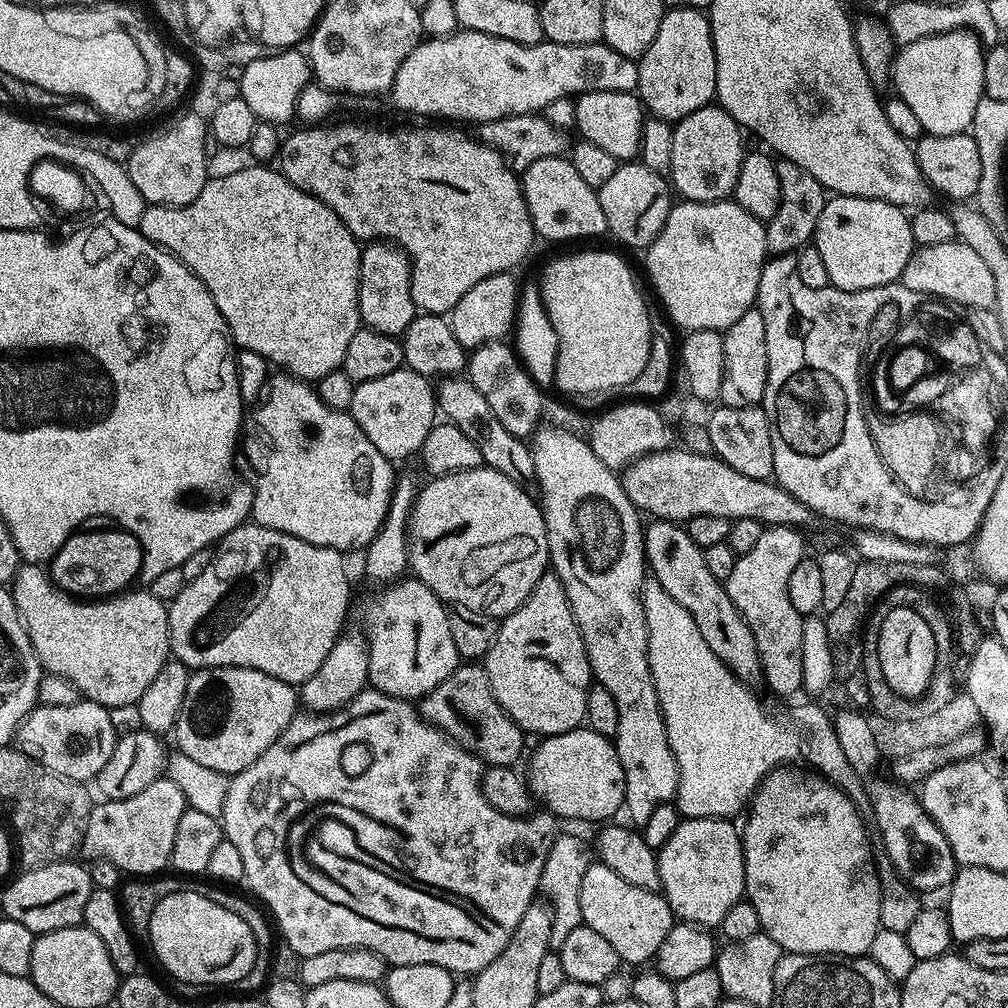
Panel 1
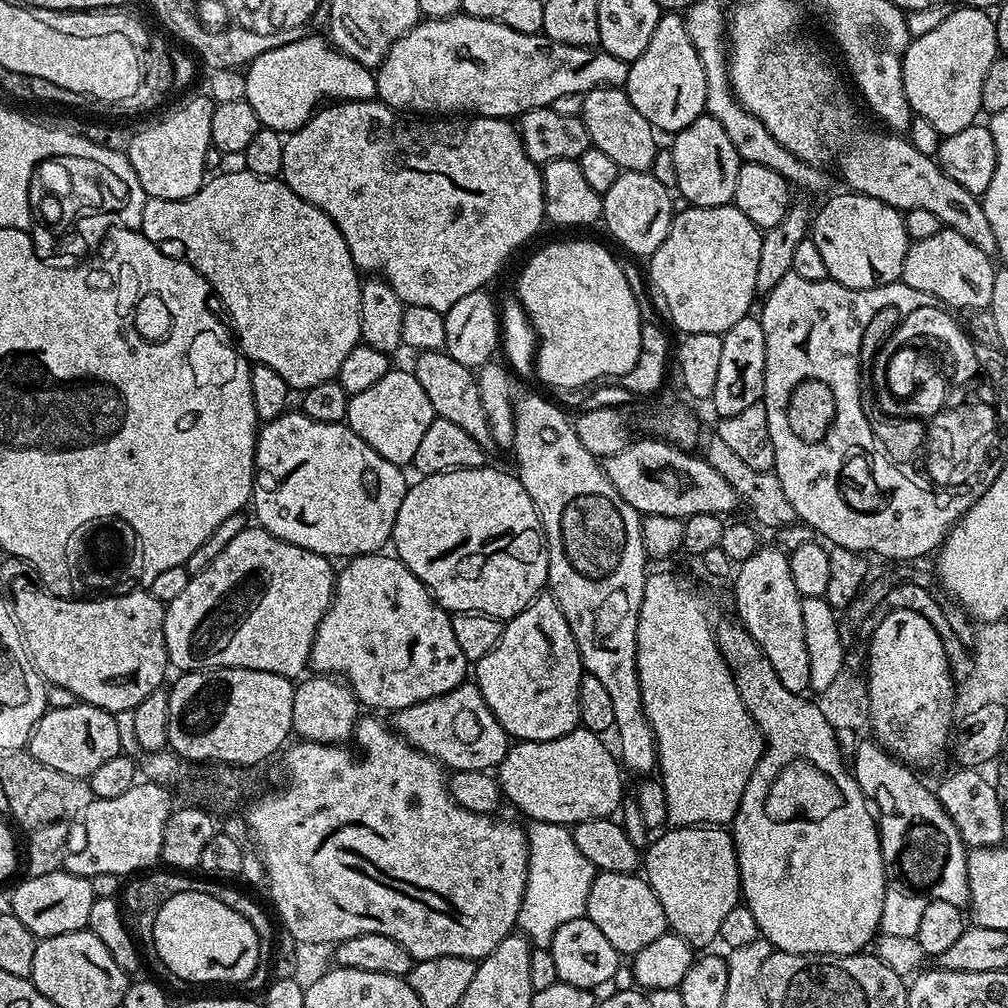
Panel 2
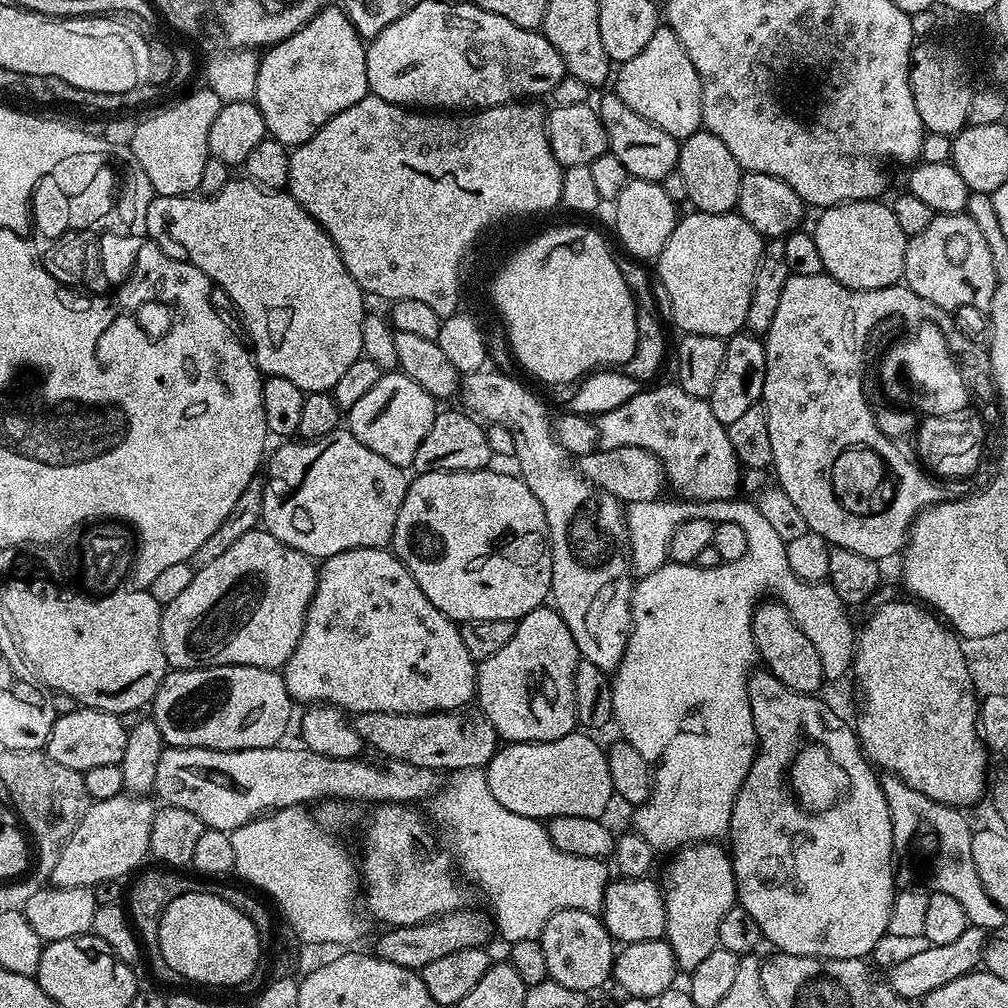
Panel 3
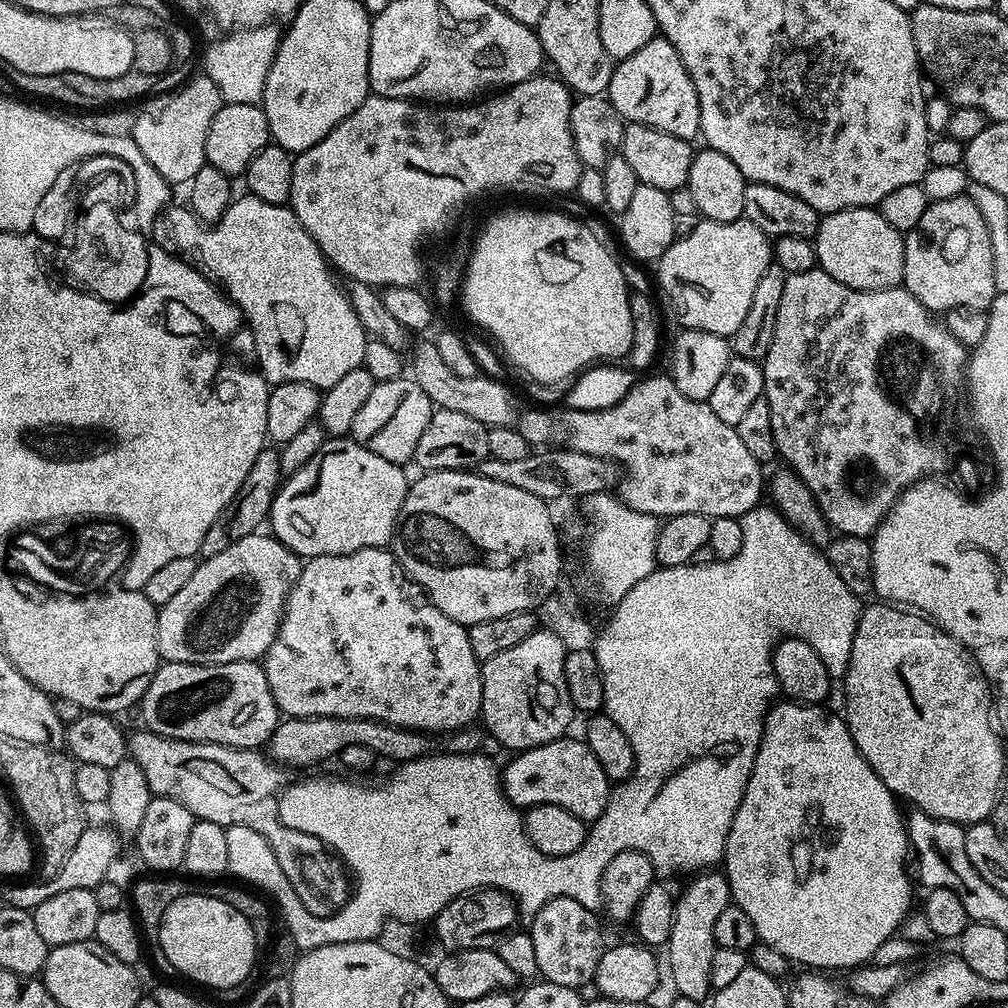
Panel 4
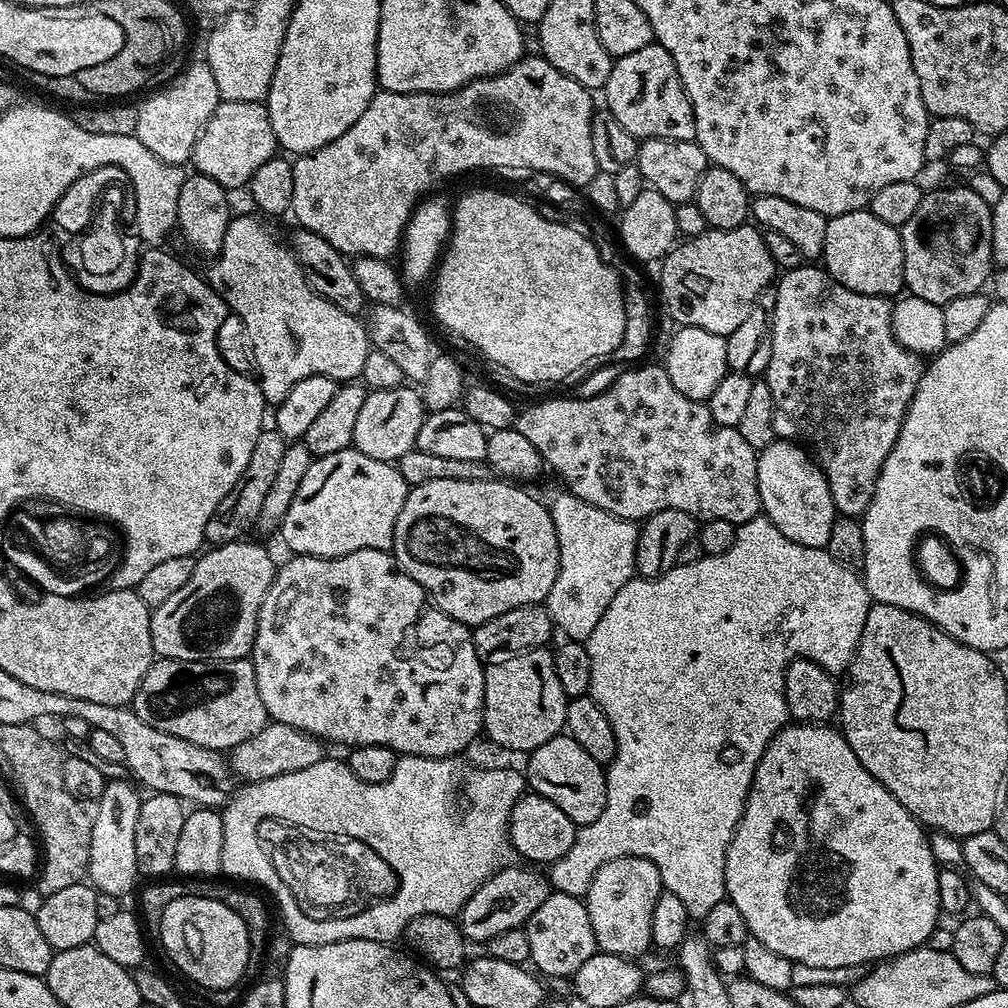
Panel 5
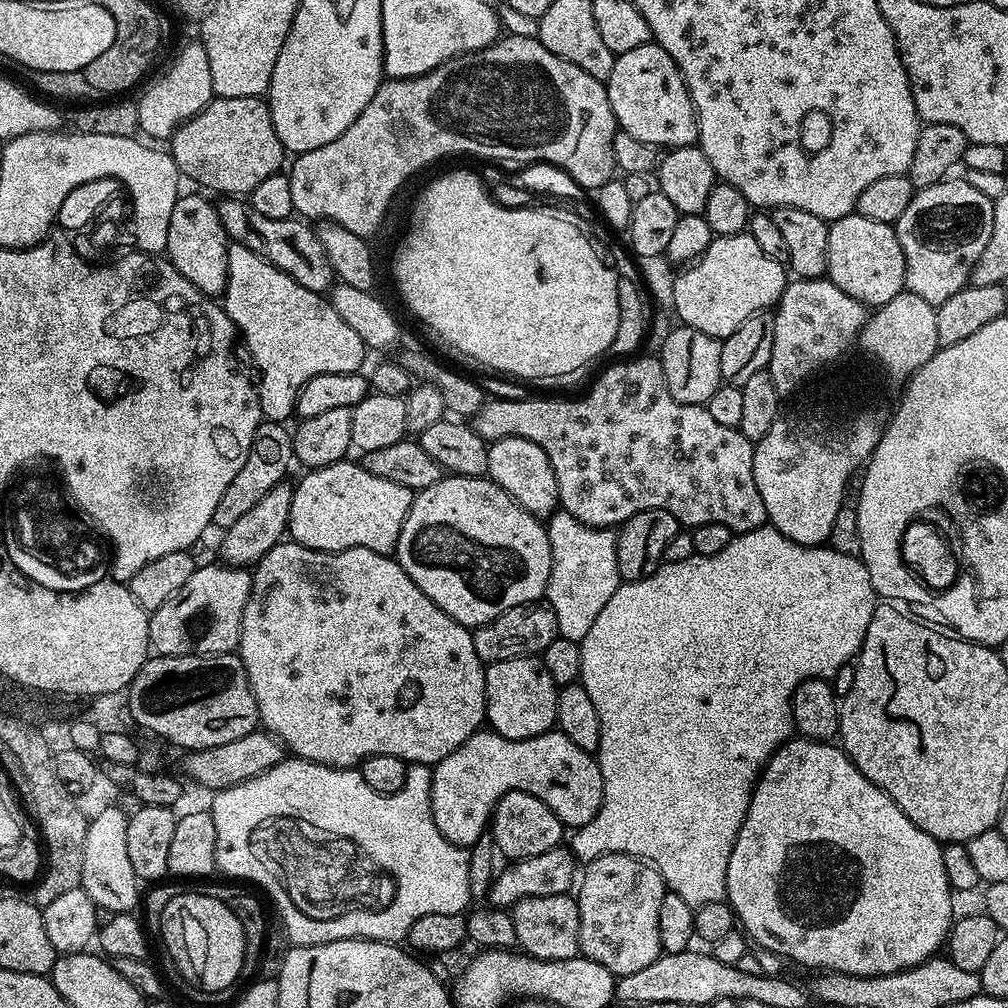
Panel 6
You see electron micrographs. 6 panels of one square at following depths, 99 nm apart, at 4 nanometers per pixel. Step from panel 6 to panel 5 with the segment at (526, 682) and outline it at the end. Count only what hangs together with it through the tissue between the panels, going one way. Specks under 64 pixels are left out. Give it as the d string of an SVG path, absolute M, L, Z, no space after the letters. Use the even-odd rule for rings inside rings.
M547 647L535 648L507 662L489 664L484 670L485 704L483 735L500 748L531 754L535 748L565 731L569 697L564 695L554 674L552 652Z

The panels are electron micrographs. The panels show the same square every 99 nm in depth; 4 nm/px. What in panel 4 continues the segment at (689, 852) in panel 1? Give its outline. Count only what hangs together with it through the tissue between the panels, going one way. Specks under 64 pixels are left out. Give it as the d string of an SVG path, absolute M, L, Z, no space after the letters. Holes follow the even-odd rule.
M708 870L695 875L682 896L678 896L675 906L674 924L664 951L668 954L666 968L670 970L676 992L686 998L705 1001L711 993L711 959L716 953L714 923L722 910L731 903L731 892L727 877L716 870Z

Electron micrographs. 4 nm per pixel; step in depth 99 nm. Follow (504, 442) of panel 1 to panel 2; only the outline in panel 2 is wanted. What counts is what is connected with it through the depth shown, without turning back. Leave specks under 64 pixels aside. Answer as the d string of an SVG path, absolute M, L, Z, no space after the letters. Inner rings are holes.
M443 350L421 352L415 359L414 375L418 378L422 390L426 390L426 398L430 398L430 406L434 406L437 417L446 422L454 422L454 426L462 426L462 430L466 430L466 434L470 434L470 438L474 438L474 442L478 442L478 446L485 450L495 449L496 443L488 429L486 414L482 410L476 372L462 366L462 362L454 362L454 358L450 358Z

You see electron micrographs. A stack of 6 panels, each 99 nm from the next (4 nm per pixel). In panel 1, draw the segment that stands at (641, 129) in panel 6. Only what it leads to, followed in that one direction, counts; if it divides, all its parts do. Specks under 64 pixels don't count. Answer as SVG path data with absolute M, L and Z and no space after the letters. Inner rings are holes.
M669 7L650 50L638 61L636 92L655 119L675 122L716 100L716 51L708 17L699 8Z

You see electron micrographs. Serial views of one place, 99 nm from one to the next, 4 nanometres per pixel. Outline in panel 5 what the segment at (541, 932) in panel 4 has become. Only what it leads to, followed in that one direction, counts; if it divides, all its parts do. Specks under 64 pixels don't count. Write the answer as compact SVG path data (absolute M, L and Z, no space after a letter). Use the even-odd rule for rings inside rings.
M553 891L551 896L530 914L526 931L529 936L529 961L541 977L575 976L578 966L586 962L598 951L594 938L594 926L590 926L590 914L587 903L579 896L571 896L565 892Z

